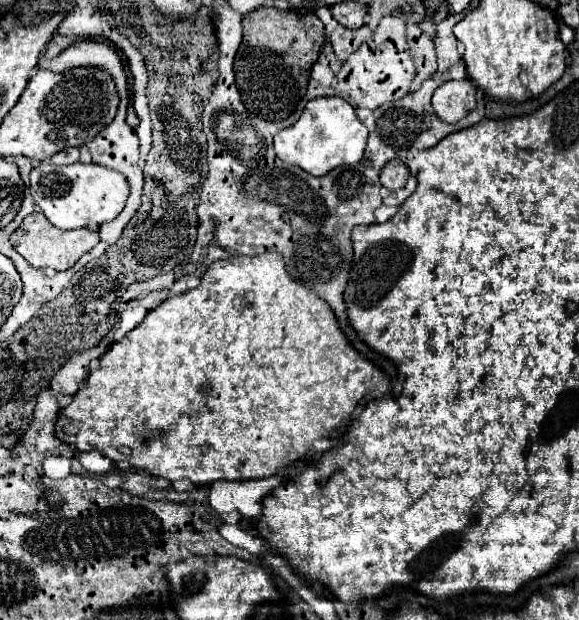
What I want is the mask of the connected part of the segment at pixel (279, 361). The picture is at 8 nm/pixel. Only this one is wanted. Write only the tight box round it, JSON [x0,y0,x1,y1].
[56,252,391,486]

